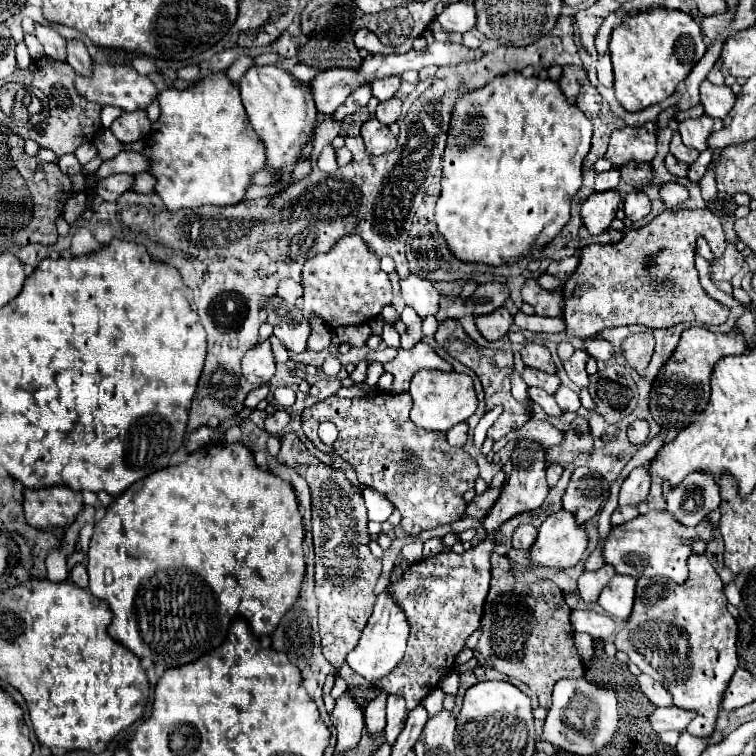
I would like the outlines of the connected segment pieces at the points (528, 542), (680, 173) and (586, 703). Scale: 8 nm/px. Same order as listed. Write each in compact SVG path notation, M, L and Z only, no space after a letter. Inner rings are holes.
M519 525L511 537L515 549L529 549L537 539L537 529L533 525Z
M671 153L665 157L665 167L667 167L669 173L675 175L675 177L685 177L685 175L687 175L687 163L679 163Z
M585 675L575 679L559 679L553 687L553 701L545 717L543 741L553 743L575 755L593 755L605 747L617 729L617 695L605 685L589 681Z

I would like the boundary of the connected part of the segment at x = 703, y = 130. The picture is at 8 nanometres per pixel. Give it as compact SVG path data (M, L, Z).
M701 115L697 119L685 119L679 123L679 133L683 137L683 143L691 149L705 151L707 149L707 137L717 129L717 119L711 115Z

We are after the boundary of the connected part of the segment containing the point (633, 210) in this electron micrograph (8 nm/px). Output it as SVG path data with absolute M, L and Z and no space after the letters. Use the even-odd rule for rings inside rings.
M633 191L625 197L623 211L625 211L625 217L629 221L639 221L651 211L651 201L643 191Z

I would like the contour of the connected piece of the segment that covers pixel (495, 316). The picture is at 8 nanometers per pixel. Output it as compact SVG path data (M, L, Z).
M499 307L493 313L487 315L479 315L475 317L475 325L477 331L487 339L487 341L497 341L501 339L513 325L513 317L509 315L509 311L505 307Z

